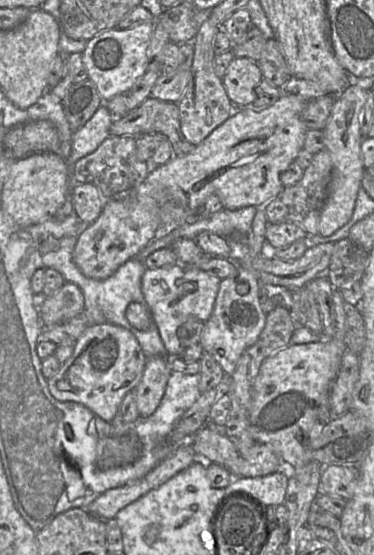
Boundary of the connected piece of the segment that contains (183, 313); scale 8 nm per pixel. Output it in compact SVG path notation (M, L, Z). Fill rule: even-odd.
M179 264L147 269L144 272L141 279L144 303L152 313L165 353L170 358L180 357L181 354L178 329L190 318L206 322L211 316L221 280L196 267Z

